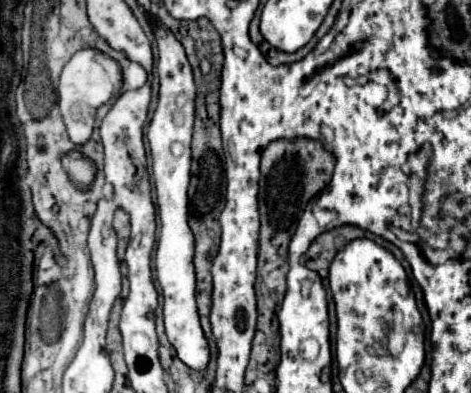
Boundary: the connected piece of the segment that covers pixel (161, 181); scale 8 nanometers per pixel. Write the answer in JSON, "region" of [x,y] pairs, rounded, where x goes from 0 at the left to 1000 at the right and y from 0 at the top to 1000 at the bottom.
{"region":[[[325,53],[325,79],[333,99],[338,150],[333,186],[342,206],[338,262],[329,293],[312,328],[312,354],[325,394],[325,455],[331,489],[335,550],[342,552],[342,593],[329,644],[329,684],[333,710],[346,735],[350,776],[350,842],[363,878],[380,893],[380,913],[389,913],[406,939],[431,944],[444,919],[444,883],[431,858],[431,837],[423,827],[416,771],[416,702],[410,674],[414,606],[397,573],[397,476],[406,455],[406,359],[414,303],[414,206],[406,186],[406,165],[393,145],[389,115],[372,99],[372,89],[346,64]]]}

